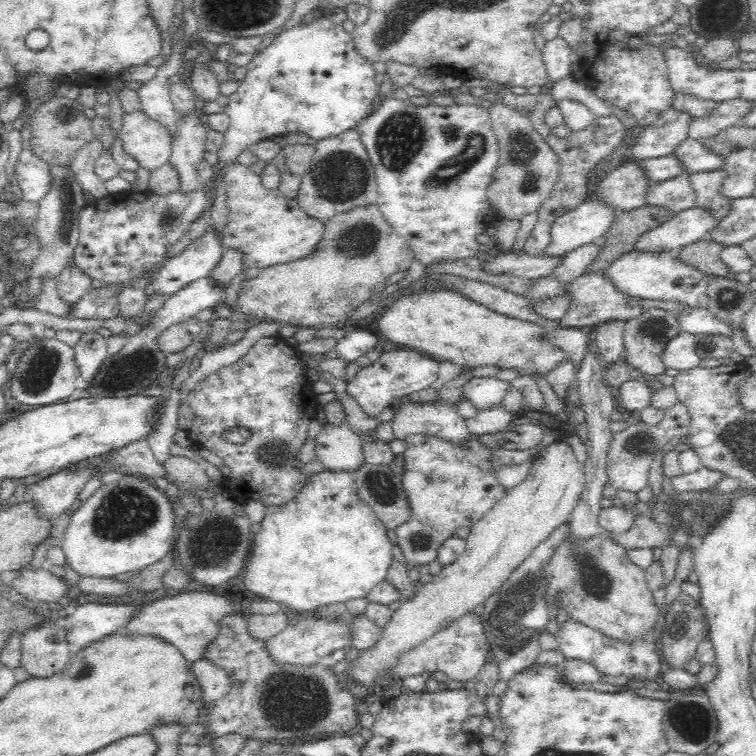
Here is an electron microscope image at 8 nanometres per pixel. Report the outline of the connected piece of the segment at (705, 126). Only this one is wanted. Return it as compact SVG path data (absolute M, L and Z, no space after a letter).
M736 98L721 100L708 112L691 116L687 124L687 138L702 140L712 138L729 126L736 125L739 118L749 109L749 101Z

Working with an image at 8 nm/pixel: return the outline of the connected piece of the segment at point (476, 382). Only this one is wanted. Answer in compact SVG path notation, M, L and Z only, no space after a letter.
M495 377L471 378L462 386L462 398L477 410L500 406L509 384Z

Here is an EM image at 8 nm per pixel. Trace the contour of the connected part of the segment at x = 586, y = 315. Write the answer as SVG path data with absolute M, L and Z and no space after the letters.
M600 272L578 276L575 280L564 283L563 289L564 297L566 297L566 301L568 301L568 306L566 306L564 316L555 320L555 324L557 324L559 328L576 327L579 329L591 329L599 323L612 319L628 320L629 318L640 315L642 312L640 309L626 309L624 302L630 299L618 295L618 293L600 277Z

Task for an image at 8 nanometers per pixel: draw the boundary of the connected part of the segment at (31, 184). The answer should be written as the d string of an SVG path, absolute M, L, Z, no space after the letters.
M24 148L22 156L14 167L16 178L22 192L23 200L37 203L50 193L54 188L54 175L52 168L43 160L30 154L28 148Z

